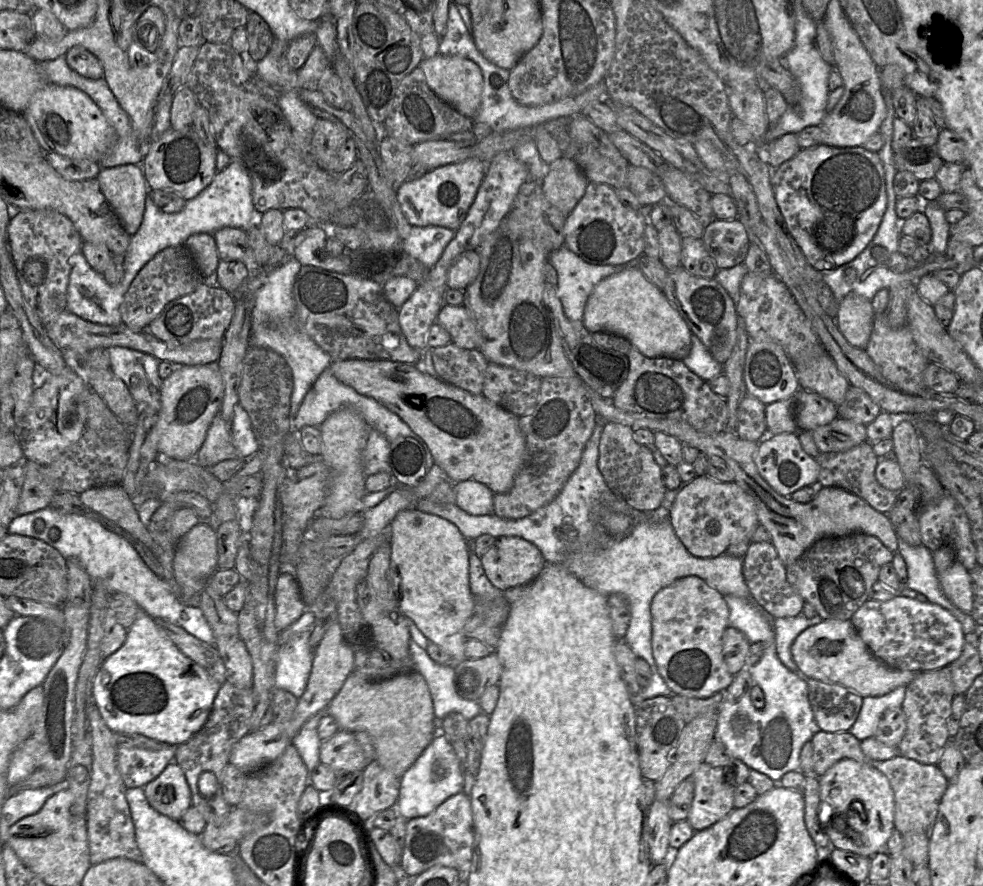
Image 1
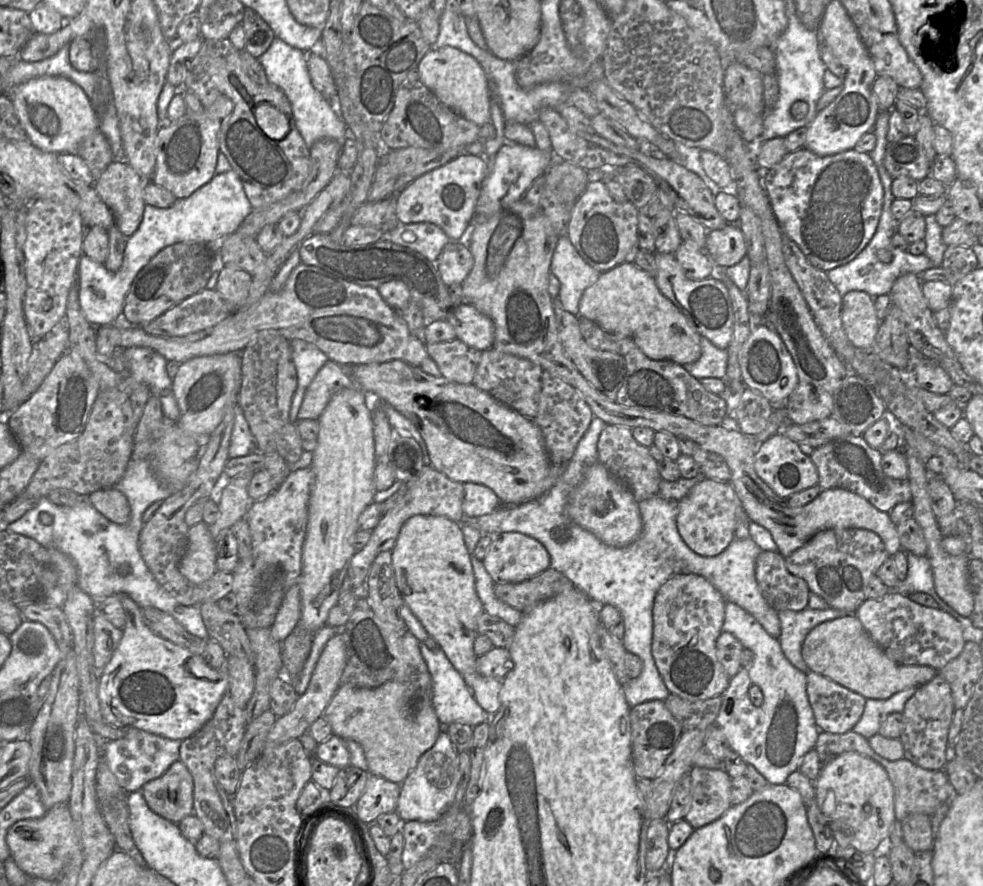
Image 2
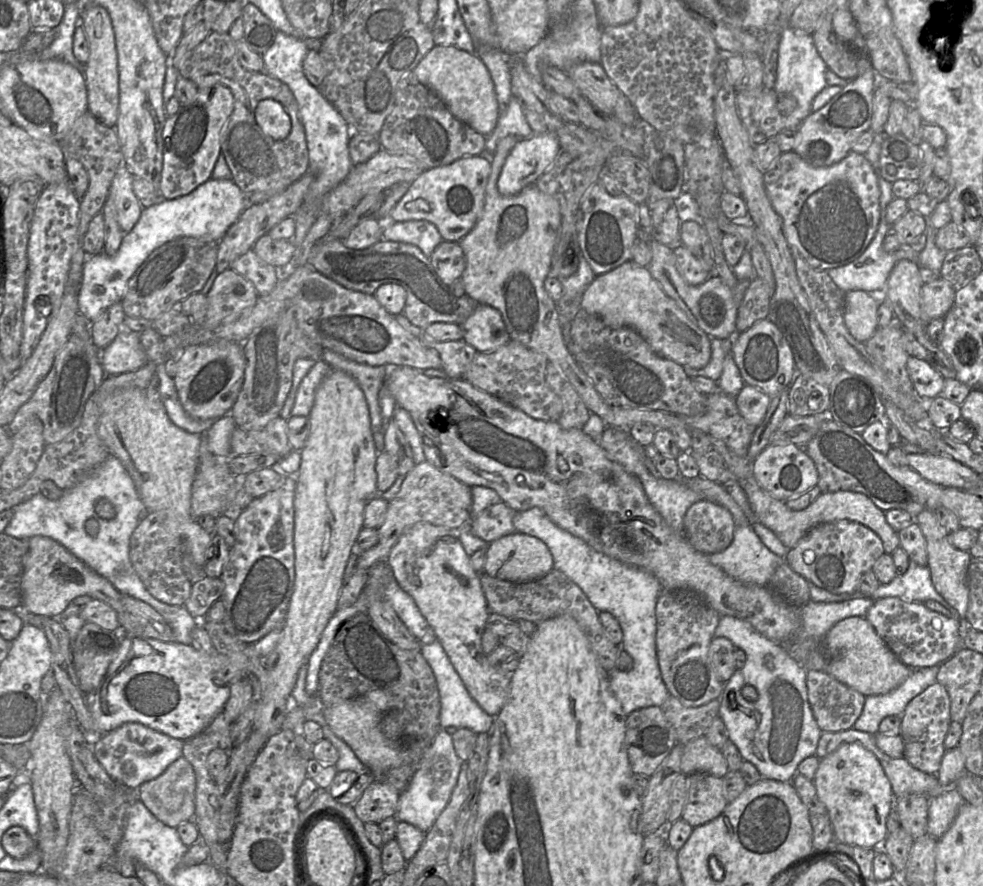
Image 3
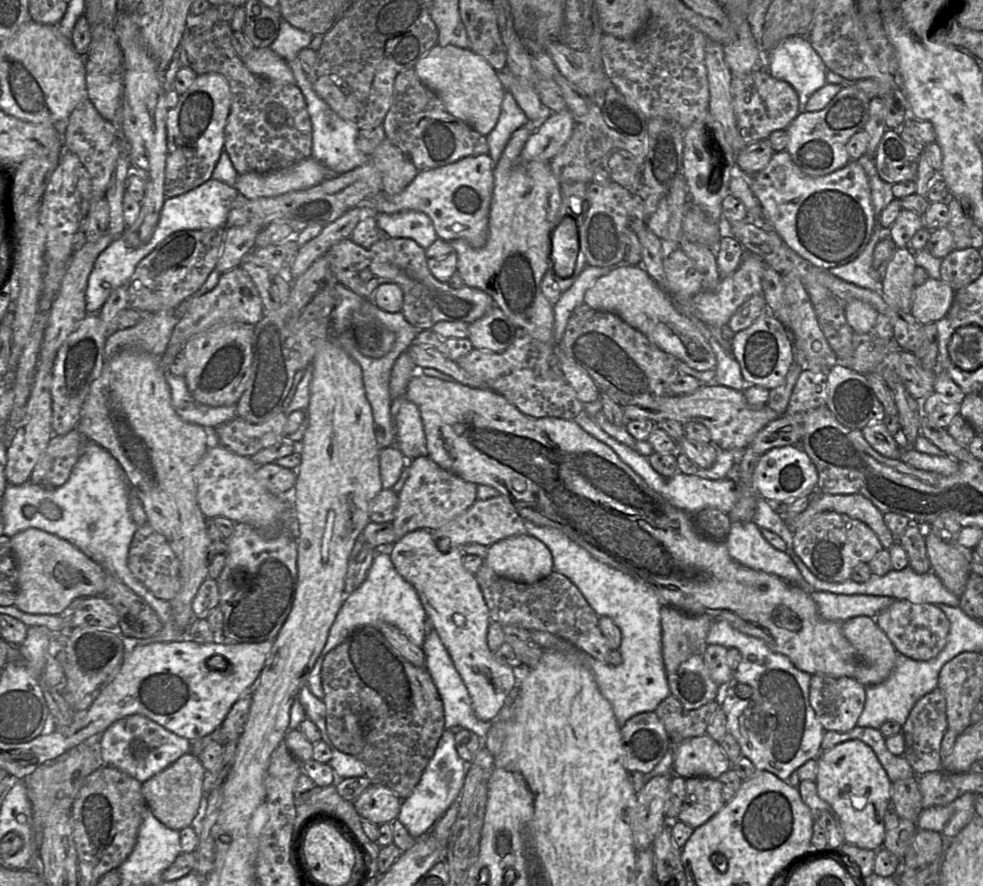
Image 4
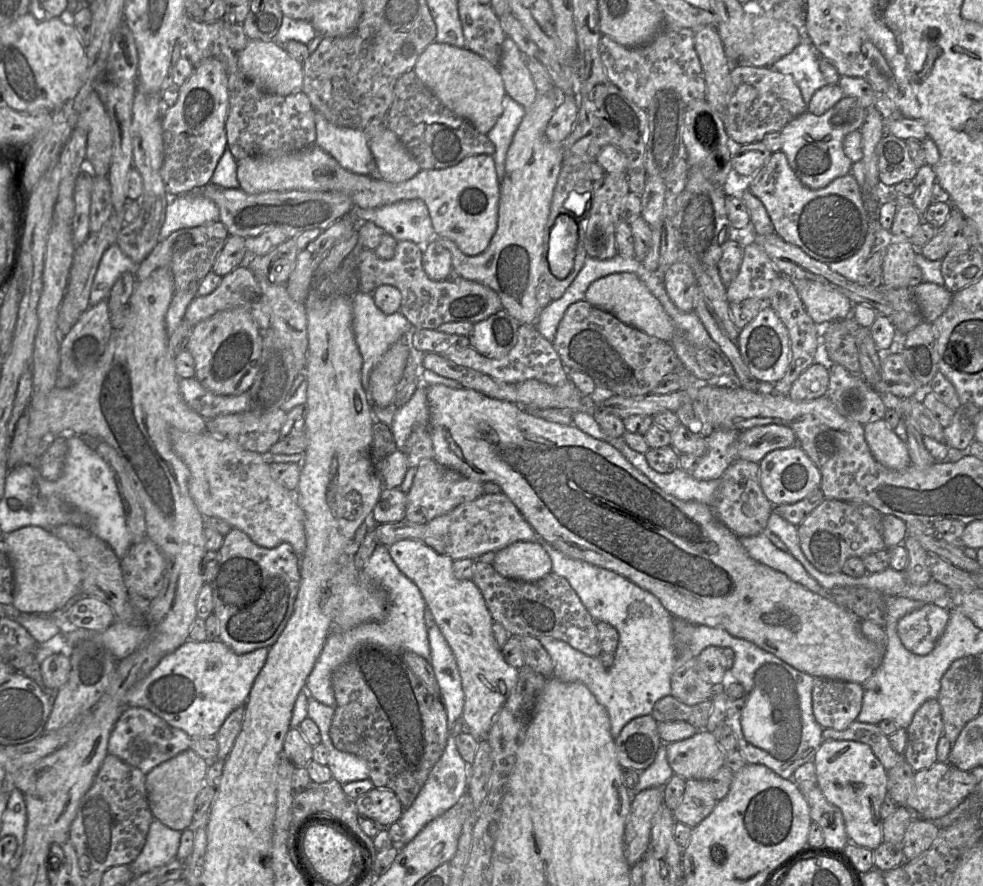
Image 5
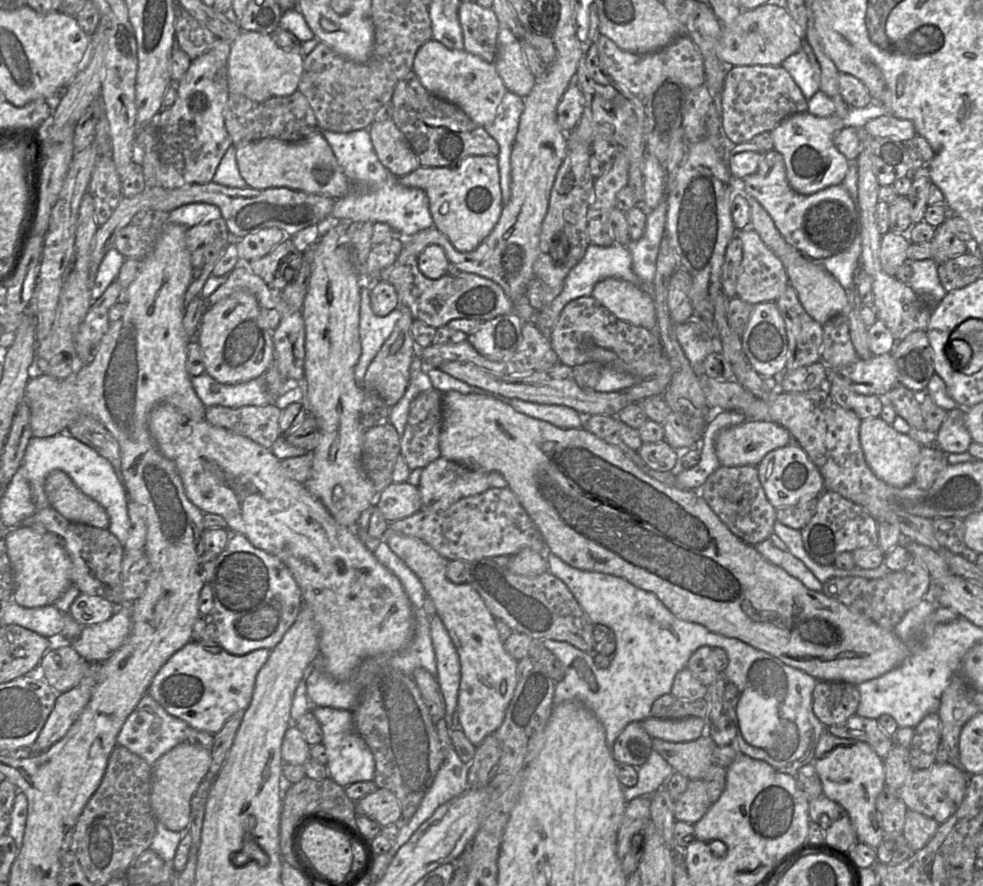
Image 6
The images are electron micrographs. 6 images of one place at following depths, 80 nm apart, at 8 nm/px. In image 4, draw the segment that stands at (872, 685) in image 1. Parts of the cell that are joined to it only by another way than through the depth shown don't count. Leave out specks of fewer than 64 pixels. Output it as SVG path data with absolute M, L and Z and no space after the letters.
M851 618L842 623L842 632L857 655L854 679L865 687L886 680L895 668L898 652L875 618Z

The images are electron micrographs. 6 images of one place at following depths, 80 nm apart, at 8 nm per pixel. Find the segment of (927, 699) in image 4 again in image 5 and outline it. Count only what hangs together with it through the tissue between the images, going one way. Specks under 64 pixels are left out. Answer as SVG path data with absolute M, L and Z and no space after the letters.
M938 699L925 701L906 728L904 759L917 772L937 762L937 744L943 735L943 721Z

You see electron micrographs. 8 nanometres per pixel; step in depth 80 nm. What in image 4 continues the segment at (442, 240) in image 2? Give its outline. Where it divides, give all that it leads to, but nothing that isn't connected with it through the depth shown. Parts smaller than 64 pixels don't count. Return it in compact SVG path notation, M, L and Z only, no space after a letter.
M405 211L394 214L379 212L375 215L377 226L385 231L390 238L408 238L415 241L419 246L426 250L438 238L431 219L423 212Z

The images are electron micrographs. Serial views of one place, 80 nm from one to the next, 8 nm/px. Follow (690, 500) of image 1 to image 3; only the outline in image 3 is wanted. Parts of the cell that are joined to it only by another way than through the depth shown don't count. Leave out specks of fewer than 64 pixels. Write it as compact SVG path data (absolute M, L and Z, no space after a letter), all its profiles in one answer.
M701 500L692 504L683 518L683 534L698 552L710 555L721 552L732 542L735 523L723 506Z

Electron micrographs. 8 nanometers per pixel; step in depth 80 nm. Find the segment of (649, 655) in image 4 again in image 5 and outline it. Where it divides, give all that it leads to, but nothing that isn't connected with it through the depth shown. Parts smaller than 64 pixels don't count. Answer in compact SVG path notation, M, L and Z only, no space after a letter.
M537 534L535 540L549 554L552 572L569 582L594 620L607 622L618 631L619 643L609 668L604 667L597 657L588 656L562 640L548 636L538 639L552 659L553 676L563 682L584 684L606 709L611 735L616 739L629 721L650 715L654 704L671 693L670 680L676 661L672 641L674 617L653 594L620 574L569 558Z

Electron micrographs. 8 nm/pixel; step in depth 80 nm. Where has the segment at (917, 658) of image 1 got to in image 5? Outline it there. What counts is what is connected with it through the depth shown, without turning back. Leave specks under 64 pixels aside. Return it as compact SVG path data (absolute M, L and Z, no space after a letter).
M931 603L923 604L899 620L897 633L908 651L924 656L935 648L949 618L949 609Z

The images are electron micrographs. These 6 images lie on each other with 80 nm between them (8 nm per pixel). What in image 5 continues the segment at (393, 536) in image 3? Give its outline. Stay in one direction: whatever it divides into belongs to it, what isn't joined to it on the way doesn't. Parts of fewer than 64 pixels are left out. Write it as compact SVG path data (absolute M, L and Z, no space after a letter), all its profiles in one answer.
M433 458L424 459L416 467L412 486L406 494L405 520L420 525L425 524L461 504L479 498L483 494L483 483L471 480L452 469L446 468Z

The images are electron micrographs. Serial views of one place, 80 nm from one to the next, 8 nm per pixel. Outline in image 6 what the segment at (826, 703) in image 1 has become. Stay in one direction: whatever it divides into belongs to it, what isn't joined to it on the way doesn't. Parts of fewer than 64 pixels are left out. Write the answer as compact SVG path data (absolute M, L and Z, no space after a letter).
M818 681L812 692L812 709L826 727L843 725L856 714L860 703L857 685Z

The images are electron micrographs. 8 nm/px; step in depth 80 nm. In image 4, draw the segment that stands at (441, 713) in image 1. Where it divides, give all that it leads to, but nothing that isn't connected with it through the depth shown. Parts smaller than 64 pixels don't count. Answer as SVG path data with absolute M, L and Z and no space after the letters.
M433 629L428 634L421 648L425 654L426 668L429 671L443 702L445 729L449 730L451 727L458 725L474 732L483 739L488 733L492 721L482 721L476 717L468 690L436 630Z

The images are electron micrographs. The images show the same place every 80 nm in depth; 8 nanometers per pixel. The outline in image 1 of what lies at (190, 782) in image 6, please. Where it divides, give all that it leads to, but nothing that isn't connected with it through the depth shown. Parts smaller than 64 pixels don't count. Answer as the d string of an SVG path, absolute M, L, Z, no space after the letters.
M175 761L170 762L143 790L150 806L173 820L178 820L192 806L185 774Z

